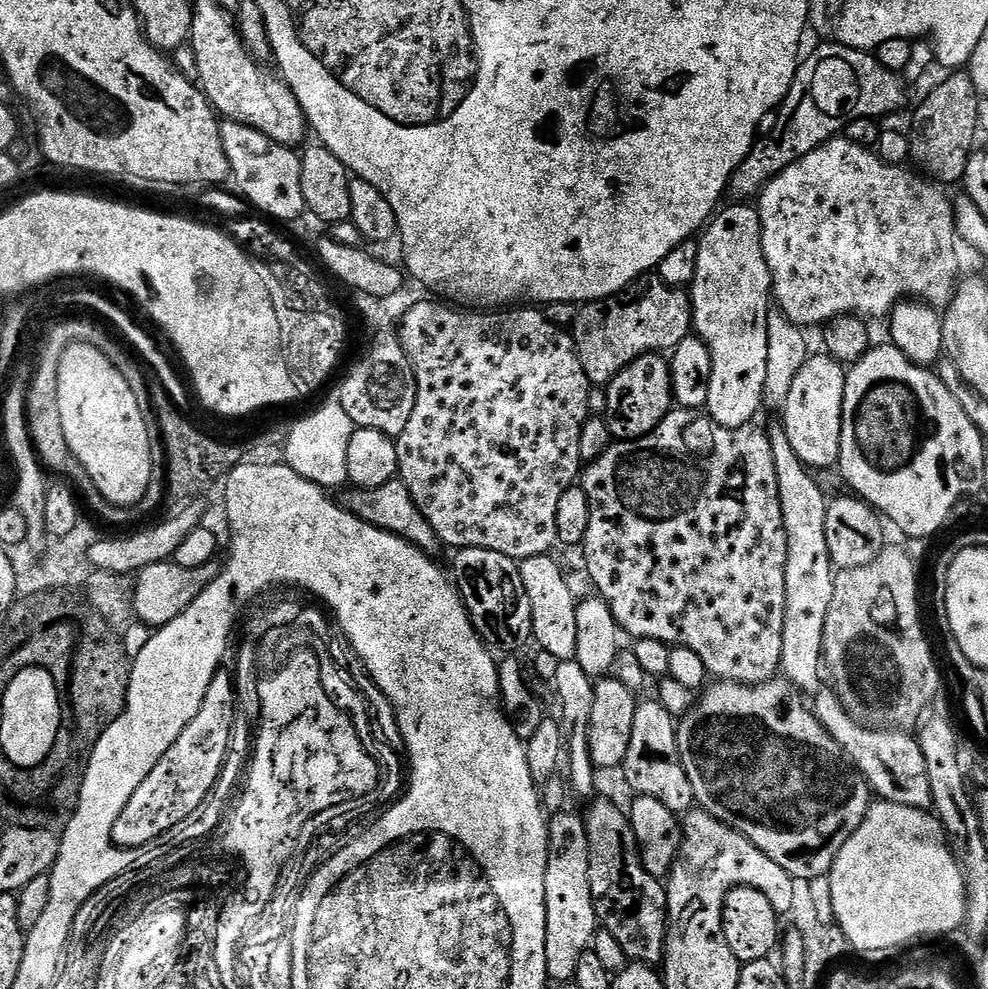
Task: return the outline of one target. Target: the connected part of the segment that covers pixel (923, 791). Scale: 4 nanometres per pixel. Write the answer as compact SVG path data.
M876 730L872 738L864 738L860 748L854 748L857 769L863 774L873 793L891 804L908 805L911 808L932 808L933 796L930 794L930 778L920 744L908 732L896 730Z

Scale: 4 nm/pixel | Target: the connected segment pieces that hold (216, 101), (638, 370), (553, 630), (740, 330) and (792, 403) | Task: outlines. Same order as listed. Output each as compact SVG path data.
M216 14L220 16L200 16L193 15L192 18L192 34L190 37L190 49L192 48L192 56L196 59L196 76L199 87L208 98L208 103L221 117L229 120L236 120L240 124L245 124L251 128L257 128L262 134L275 137L276 120L272 117L272 112L284 112L284 116L288 120L300 120L302 113L300 103L296 101L296 95L293 94L291 88L284 83L279 75L267 76L263 72L261 65L246 50L246 46L242 42L240 33L237 29L235 19L228 14Z
M660 354L640 356L612 379L607 392L606 419L609 433L616 440L636 440L639 436L645 436L647 432L652 432L658 427L674 408L669 361Z
M551 555L535 556L534 558L526 558L519 561L518 571L520 573L520 587L523 595L526 597L526 604L528 600L527 611L532 617L532 631L531 635L536 636L536 640L540 643L539 647L543 651L549 652L559 661L562 660L575 660L576 648L575 643L577 639L577 623L576 617L577 597L572 597L572 588L568 585L568 580L564 577L564 572L558 565L552 561Z
M732 202L727 206L721 207L719 211L713 215L710 223L703 229L702 235L699 237L700 249L698 250L698 270L694 274L690 285L690 299L692 301L692 322L694 325L695 335L704 341L704 345L710 350L710 362L712 369L710 370L710 394L706 405L707 415L711 416L714 422L718 422L718 426L726 426L727 428L737 428L738 426L746 426L753 423L760 412L760 403L764 400L764 387L768 384L768 359L770 353L768 350L768 318L770 315L770 297L772 296L772 275L768 269L768 263L764 257L762 250L762 226L760 225L760 214L755 207L752 208L748 202Z
M809 355L804 365L796 372L788 397L784 400L784 420L782 427L794 454L809 469L832 468L840 463L840 443L842 442L842 398L846 390L846 368L833 356Z

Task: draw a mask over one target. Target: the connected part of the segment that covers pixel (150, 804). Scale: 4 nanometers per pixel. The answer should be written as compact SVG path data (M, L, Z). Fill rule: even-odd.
M221 666L214 674L206 690L206 698L190 726L178 734L174 746L166 750L164 757L147 769L148 777L146 772L132 796L125 799L124 808L114 817L110 843L113 849L120 849L125 855L138 856L147 846L145 841L148 837L160 834L162 830L170 830L181 816L199 804L200 797L208 791L217 772L224 749L234 744L232 727L236 724L236 699L238 693L232 673Z

